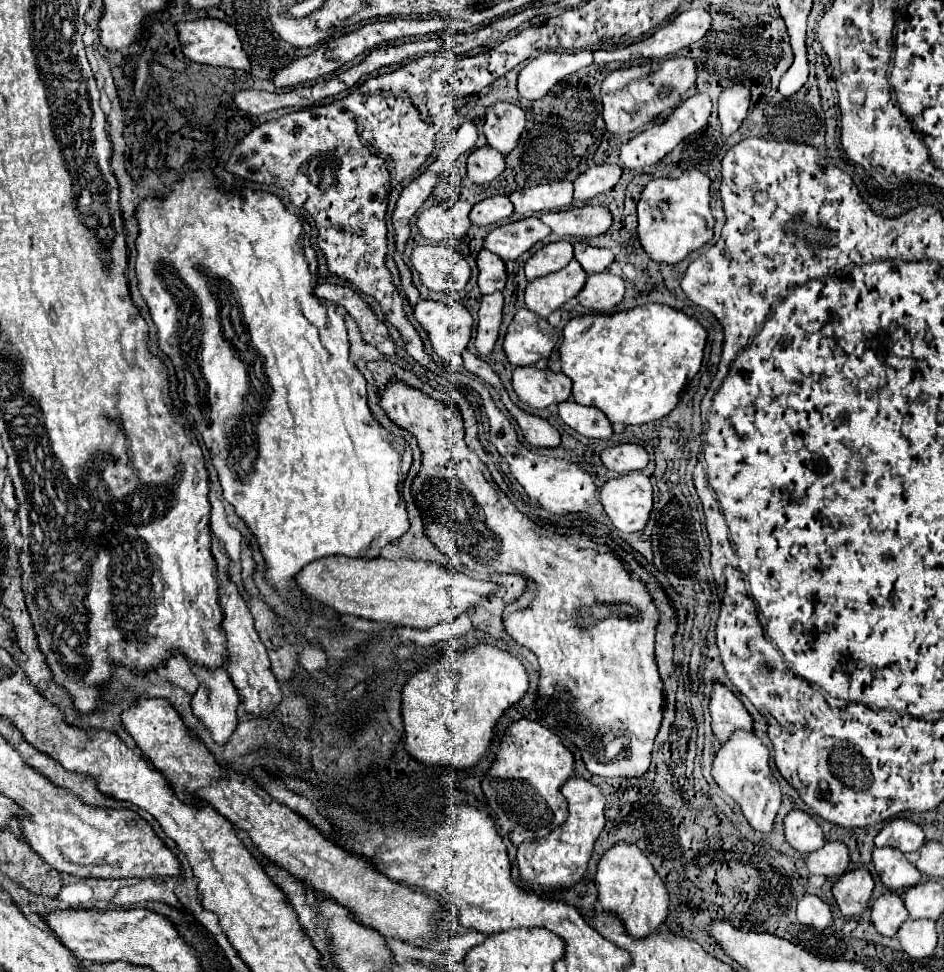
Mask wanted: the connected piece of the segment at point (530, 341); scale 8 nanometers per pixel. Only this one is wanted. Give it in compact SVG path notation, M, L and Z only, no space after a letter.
M521 308L507 328L503 350L513 366L529 366L529 364L537 364L541 358L549 358L557 344L559 344L557 330L545 318L539 318L539 314L529 312L527 308Z

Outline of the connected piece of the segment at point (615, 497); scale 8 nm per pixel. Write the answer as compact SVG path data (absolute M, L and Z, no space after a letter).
M631 472L627 476L607 480L599 490L599 500L621 534L643 530L653 508L653 488L645 474Z

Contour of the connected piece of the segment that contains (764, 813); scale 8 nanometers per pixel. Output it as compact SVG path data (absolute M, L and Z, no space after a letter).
M735 732L727 744L715 756L713 762L713 778L719 788L731 796L743 810L745 820L753 826L753 830L761 834L771 834L777 810L781 808L781 786L769 768L769 750L761 744L755 734Z

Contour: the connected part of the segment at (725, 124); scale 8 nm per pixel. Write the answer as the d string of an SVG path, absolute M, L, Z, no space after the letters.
M731 86L725 88L719 96L719 120L721 120L721 130L723 138L729 138L735 134L745 120L749 112L749 100L751 94L745 86Z

